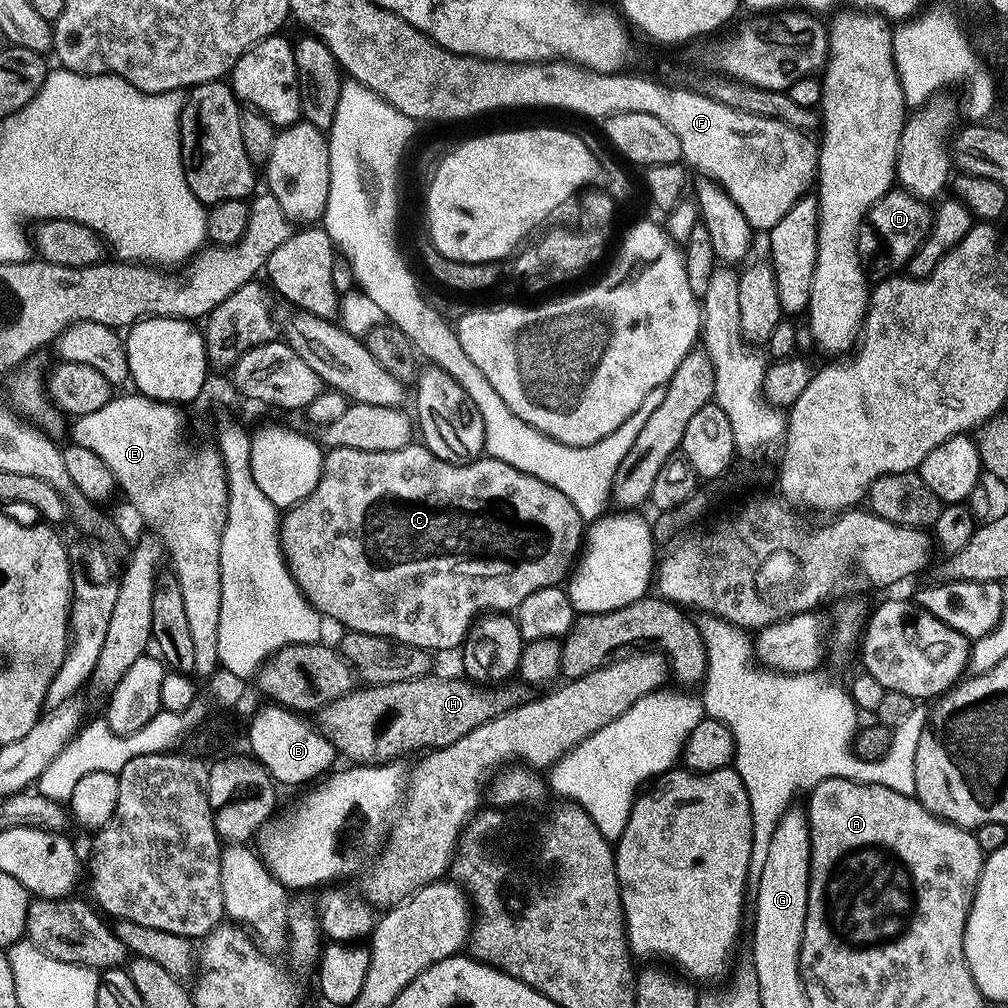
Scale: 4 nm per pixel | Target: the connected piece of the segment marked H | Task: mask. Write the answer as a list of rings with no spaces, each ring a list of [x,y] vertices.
[[[429,674],[410,681],[354,688],[342,698],[319,709],[316,720],[320,731],[335,746],[337,753],[350,759],[347,761],[354,764],[386,764],[424,747],[426,750],[434,750],[452,745],[459,738],[464,738],[469,732],[482,726],[483,722],[508,711],[514,703],[521,701],[523,696],[514,684],[492,687],[479,685],[462,676],[444,679]]]

